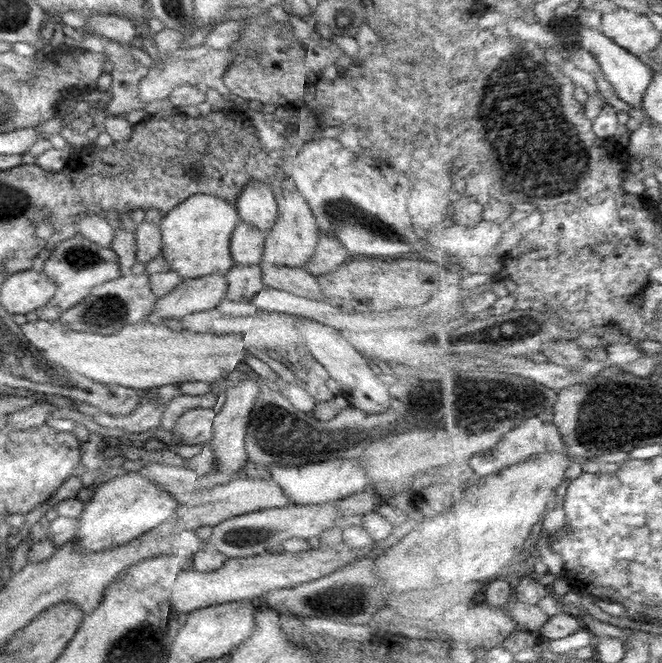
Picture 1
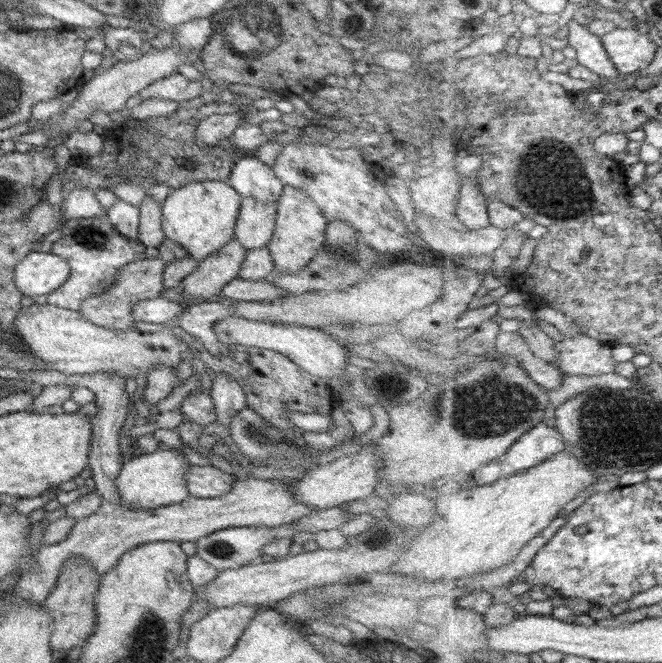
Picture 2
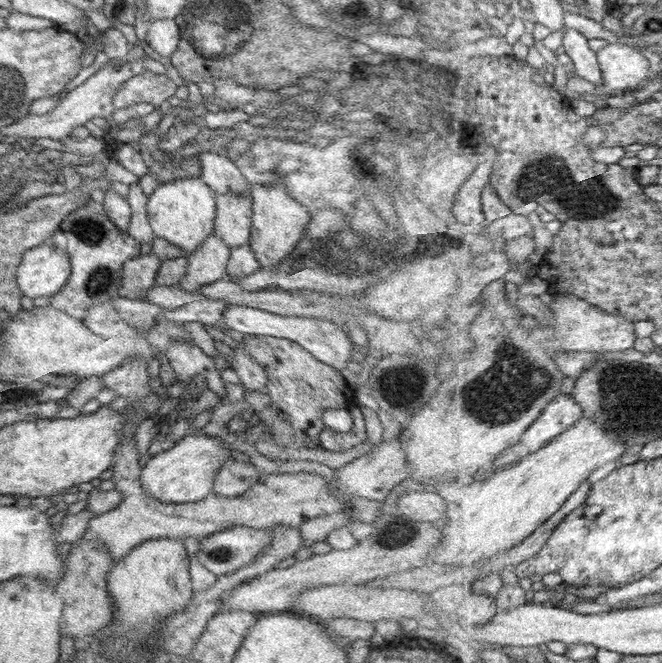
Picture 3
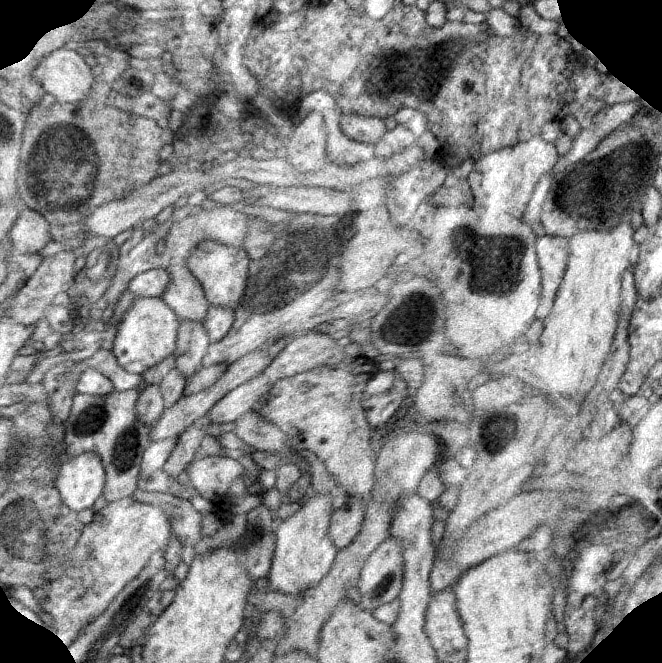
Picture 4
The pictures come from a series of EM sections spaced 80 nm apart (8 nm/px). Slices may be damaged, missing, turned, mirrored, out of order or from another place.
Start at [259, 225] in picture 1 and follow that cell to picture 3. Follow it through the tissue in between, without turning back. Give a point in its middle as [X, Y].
[218, 173]

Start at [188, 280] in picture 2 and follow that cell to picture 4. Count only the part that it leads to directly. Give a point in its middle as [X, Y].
[192, 348]

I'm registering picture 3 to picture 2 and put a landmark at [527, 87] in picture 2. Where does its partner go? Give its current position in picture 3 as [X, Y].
[529, 93]

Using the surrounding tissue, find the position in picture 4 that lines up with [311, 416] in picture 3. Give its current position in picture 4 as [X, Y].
[350, 412]

